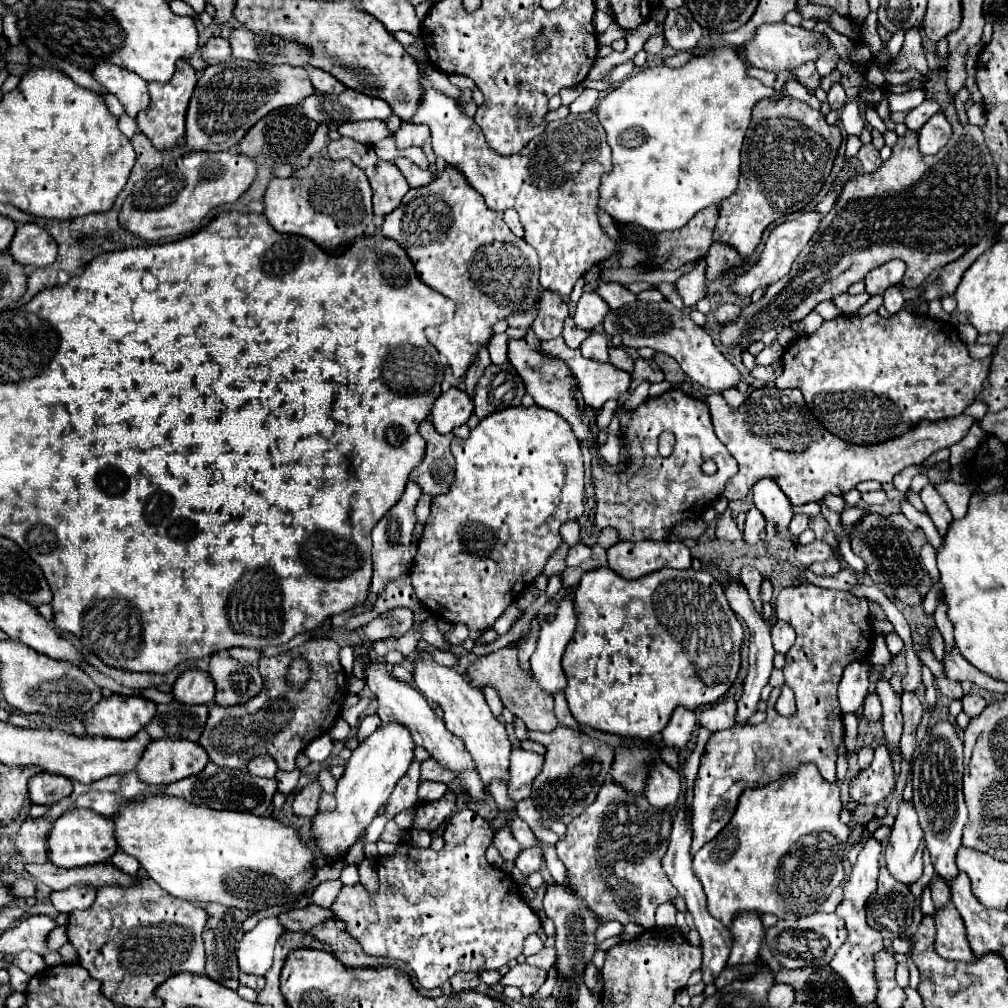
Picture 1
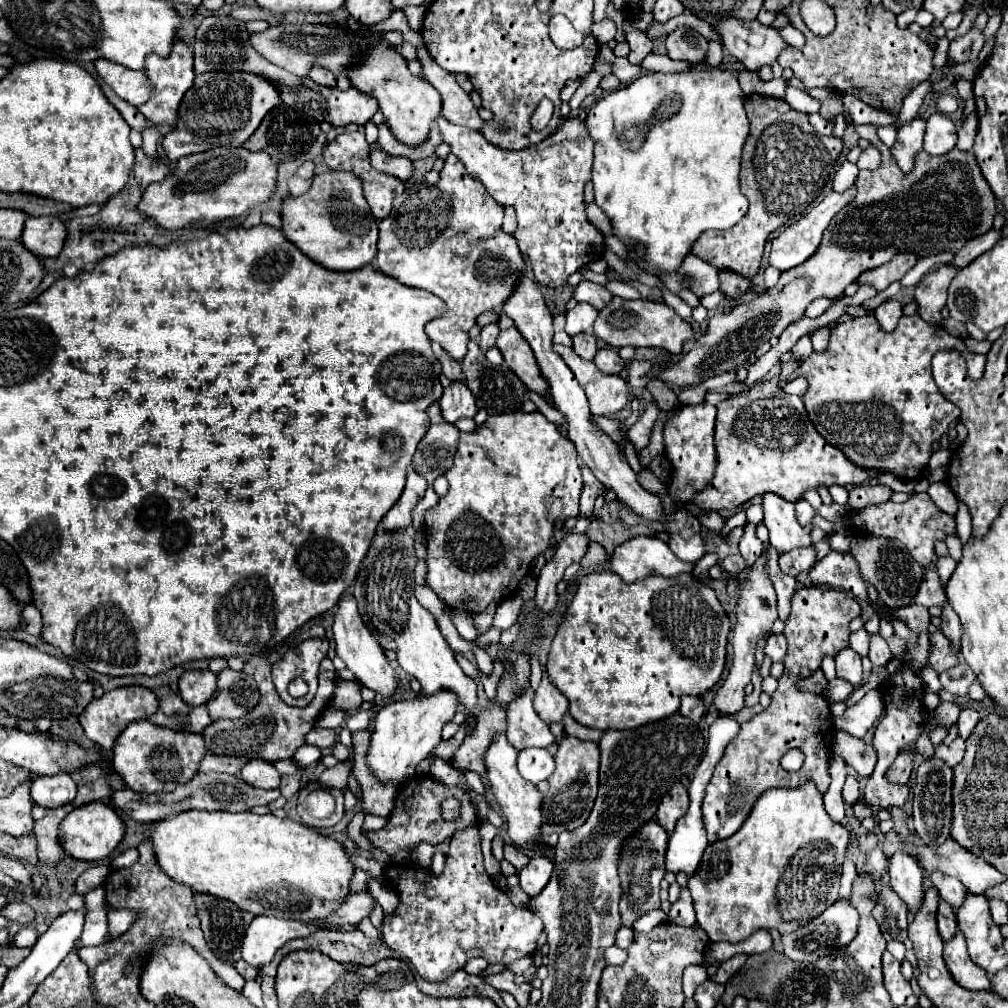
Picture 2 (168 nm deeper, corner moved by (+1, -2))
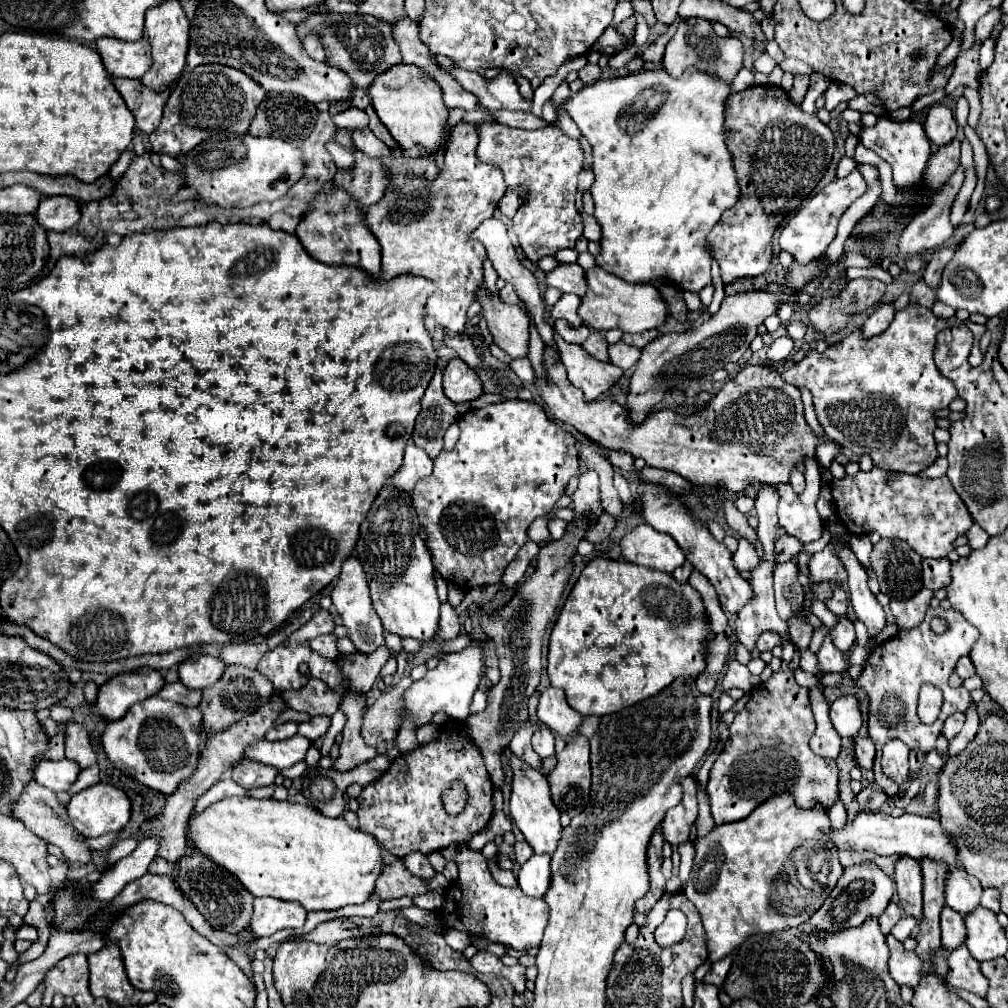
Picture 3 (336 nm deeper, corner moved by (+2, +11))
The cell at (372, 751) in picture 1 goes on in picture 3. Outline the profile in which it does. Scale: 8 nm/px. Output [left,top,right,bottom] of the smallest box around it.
[398,642,484,730]

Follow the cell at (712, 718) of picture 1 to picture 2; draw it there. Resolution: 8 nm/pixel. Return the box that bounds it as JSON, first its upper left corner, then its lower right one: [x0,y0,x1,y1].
[715,551,777,715]

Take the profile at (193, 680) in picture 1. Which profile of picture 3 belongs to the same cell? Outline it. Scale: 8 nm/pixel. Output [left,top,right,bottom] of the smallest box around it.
[178,654,226,690]

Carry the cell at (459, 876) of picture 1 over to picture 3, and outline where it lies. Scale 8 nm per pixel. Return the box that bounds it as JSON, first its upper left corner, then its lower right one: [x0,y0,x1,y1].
[436,842,548,950]

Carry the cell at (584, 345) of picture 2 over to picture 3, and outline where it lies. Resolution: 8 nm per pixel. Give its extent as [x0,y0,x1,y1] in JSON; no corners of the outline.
[582,332,608,360]

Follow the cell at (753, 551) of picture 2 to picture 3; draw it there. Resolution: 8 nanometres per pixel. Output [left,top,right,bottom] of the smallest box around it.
[732,538,758,572]

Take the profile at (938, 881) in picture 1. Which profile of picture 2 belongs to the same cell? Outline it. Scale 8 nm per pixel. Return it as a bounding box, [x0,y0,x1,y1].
[937,901,957,941]

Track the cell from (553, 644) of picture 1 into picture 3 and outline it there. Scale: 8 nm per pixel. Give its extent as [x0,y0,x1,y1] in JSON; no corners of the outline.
[538,686,584,738]

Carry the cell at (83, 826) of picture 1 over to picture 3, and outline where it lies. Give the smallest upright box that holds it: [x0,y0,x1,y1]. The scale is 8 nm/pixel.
[66,784,130,838]

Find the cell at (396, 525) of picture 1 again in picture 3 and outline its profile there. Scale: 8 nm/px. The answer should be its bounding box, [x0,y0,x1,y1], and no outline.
[390,442,432,494]

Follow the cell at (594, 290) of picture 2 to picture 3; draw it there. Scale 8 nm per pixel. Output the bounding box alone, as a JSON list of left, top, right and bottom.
[546,264,586,296]

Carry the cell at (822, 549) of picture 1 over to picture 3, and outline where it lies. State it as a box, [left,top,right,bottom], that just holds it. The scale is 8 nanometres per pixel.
[776,536,802,562]

